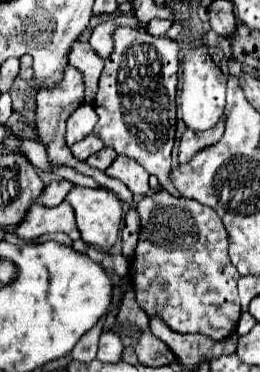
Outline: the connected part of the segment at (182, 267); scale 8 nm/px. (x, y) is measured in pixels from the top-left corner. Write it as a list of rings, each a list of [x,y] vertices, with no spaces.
[[[165,189],[143,197],[137,203],[141,215],[141,237],[129,275],[137,293],[137,303],[149,317],[159,317],[175,333],[203,333],[213,341],[223,341],[235,333],[241,307],[237,295],[239,273],[227,255],[227,231],[217,213],[193,199],[177,199]]]

